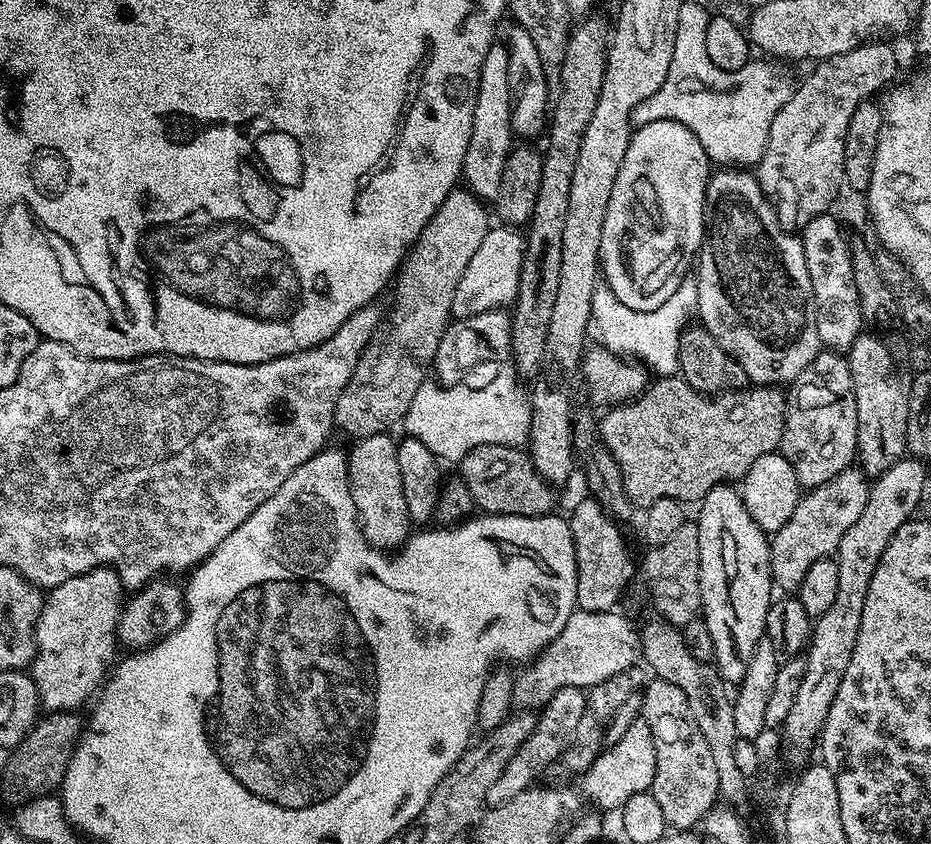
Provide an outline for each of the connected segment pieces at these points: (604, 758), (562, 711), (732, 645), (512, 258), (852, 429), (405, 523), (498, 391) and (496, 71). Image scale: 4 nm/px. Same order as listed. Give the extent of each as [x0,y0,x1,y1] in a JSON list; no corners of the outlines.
[[580,718,655,810],[486,686,585,805],[695,483,774,686],[452,226,524,318],[779,350,858,489],[347,434,410,550],[402,370,532,462],[462,42,513,202]]

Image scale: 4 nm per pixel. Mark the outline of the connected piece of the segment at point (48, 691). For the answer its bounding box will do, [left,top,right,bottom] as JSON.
[30,567,125,712]

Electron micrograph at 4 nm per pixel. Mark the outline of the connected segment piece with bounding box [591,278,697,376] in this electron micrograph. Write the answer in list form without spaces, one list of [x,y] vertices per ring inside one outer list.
[[[686,278],[680,284],[678,290],[670,296],[662,304],[652,311],[634,311],[628,306],[624,306],[622,302],[615,297],[614,292],[605,284],[598,284],[594,290],[594,295],[591,299],[591,316],[592,324],[601,338],[601,345],[610,349],[614,353],[624,353],[638,355],[639,359],[645,362],[647,367],[651,366],[657,371],[660,376],[675,375],[679,371],[680,364],[680,340],[681,334],[691,323],[692,319],[697,315],[697,286],[695,279]]]

